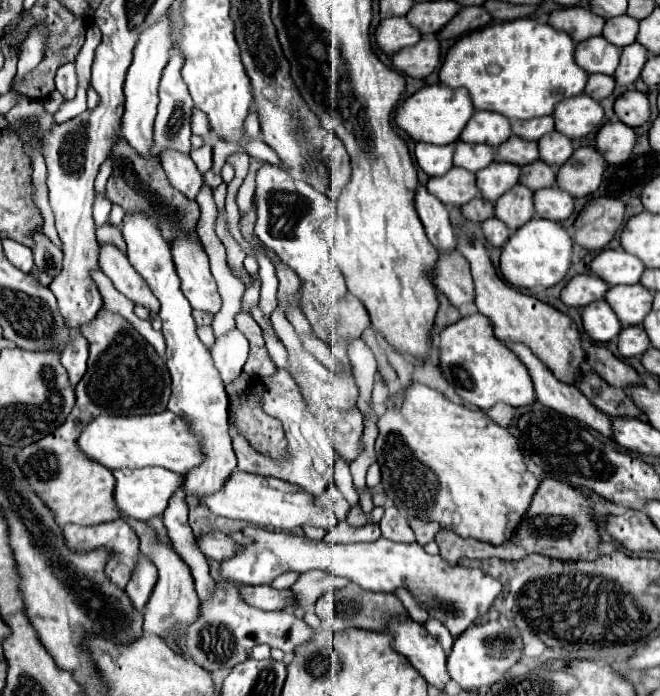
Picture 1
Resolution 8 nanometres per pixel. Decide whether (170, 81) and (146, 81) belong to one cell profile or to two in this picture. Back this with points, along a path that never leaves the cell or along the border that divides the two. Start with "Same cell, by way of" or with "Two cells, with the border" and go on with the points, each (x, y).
Two cells, with the border (158, 157), (152, 153), (154, 146), (154, 123), (160, 102), (158, 85), (163, 70), (167, 62), (169, 62), (170, 53), (175, 49)

